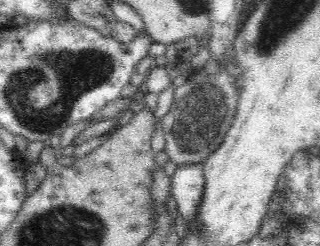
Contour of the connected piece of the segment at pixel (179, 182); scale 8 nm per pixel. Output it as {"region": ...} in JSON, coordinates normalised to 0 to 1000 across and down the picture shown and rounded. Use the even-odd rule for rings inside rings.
{"region":[[[559,667],[538,707],[531,785],[588,911],[609,919],[609,854],[638,780],[634,667]]]}

